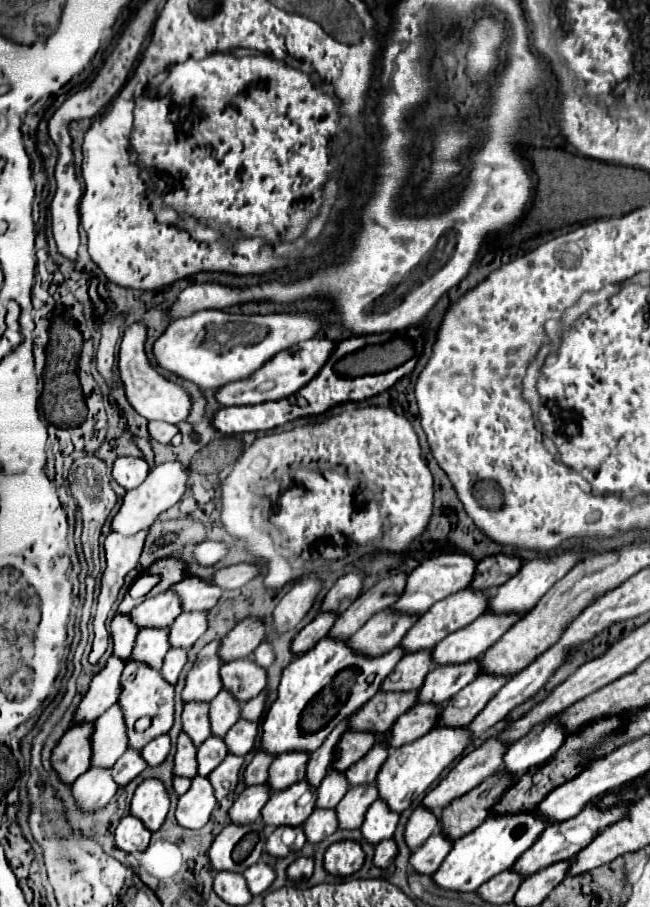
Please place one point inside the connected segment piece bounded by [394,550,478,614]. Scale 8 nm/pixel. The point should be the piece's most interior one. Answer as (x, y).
(439, 576)

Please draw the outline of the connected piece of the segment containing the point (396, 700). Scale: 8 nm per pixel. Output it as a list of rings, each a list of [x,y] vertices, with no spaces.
[[[418,690],[414,692],[378,692],[374,700],[366,702],[352,718],[350,730],[368,730],[382,734],[392,728],[394,720],[408,712],[418,702]]]

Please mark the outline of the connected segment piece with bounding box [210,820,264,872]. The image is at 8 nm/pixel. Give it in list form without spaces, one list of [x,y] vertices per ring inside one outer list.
[[[262,820],[254,822],[254,824],[246,824],[242,828],[238,828],[238,824],[226,824],[224,830],[216,836],[212,848],[210,848],[210,862],[212,862],[212,870],[232,870],[232,872],[242,872],[244,868],[252,866],[254,862],[258,862],[262,850],[264,850],[264,840],[260,844],[256,844],[256,848],[252,850],[252,854],[244,860],[244,862],[234,862],[232,860],[232,850],[234,846],[242,840],[242,836],[246,836],[248,832],[260,832],[264,838],[264,824]]]

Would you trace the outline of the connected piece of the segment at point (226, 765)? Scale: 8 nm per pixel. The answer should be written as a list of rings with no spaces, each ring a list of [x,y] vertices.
[[[228,754],[222,764],[218,764],[210,774],[208,774],[208,780],[212,782],[214,786],[214,794],[218,800],[226,798],[238,784],[238,774],[240,774],[240,768],[244,764],[244,758],[242,756],[234,756],[234,754]]]

